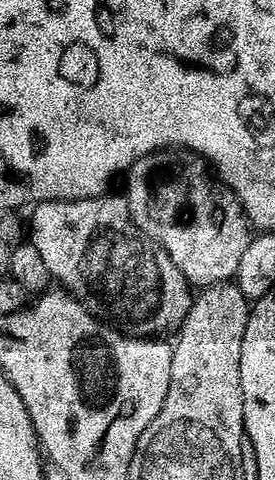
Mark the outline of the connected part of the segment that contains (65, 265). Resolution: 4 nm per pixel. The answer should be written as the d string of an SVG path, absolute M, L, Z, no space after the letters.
M114 193L67 202L57 198L37 203L29 211L28 242L40 252L51 279L61 289L73 294L96 318L117 326L123 334L132 334L135 338L166 336L169 330L177 331L188 316L192 287L186 281L184 272L172 264L172 256L168 256L168 252L164 252L161 246L139 230L126 206L125 197Z

